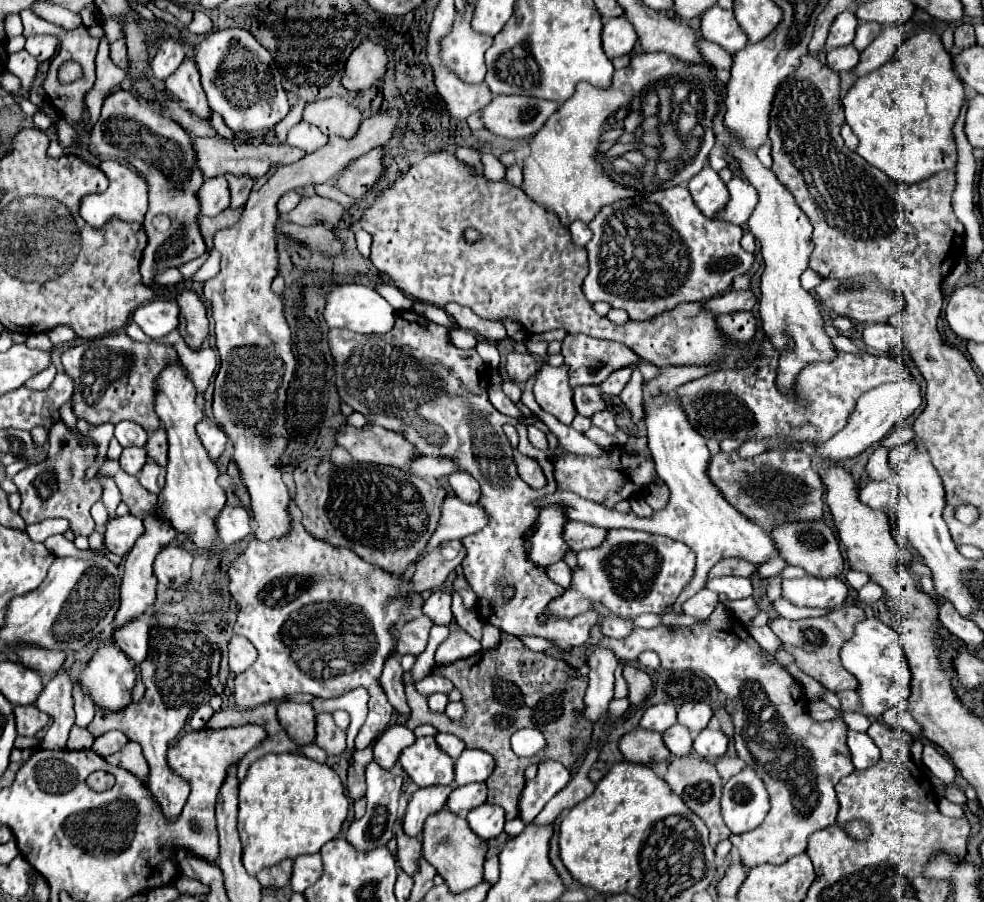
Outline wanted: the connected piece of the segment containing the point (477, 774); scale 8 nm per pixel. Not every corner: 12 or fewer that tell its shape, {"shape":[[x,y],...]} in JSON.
{"shape":[[485,750],[455,760],[455,784],[485,782],[495,760]]}

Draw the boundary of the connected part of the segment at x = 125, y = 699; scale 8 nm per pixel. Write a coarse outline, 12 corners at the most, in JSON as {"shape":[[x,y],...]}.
{"shape":[[113,638],[97,644],[79,684],[95,706],[131,704],[137,674]]}

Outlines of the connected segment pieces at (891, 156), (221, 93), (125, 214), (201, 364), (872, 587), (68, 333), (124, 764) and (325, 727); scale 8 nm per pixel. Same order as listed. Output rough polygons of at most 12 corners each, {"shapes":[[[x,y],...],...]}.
{"shapes":[[[933,32],[843,98],[855,152],[905,184],[957,166],[963,82]],[[247,30],[195,52],[209,108],[233,132],[273,130],[289,100]],[[117,160],[99,166],[101,194],[83,196],[81,218],[101,228],[111,216],[142,224],[147,182]],[[178,329],[160,341],[177,350],[183,366],[205,392],[218,366],[213,348],[199,352],[183,342]],[[869,581],[860,591],[860,601],[870,606],[877,602],[883,589]],[[67,326],[45,332],[53,346],[71,342],[77,334]],[[137,742],[105,758],[137,776],[145,786],[149,766]],[[331,714],[317,716],[317,740],[329,756],[343,754],[345,730]]]}

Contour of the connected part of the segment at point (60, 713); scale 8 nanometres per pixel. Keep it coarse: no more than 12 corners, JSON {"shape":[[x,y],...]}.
{"shape":[[67,668],[47,682],[35,706],[53,718],[41,748],[63,750],[75,722]]}

